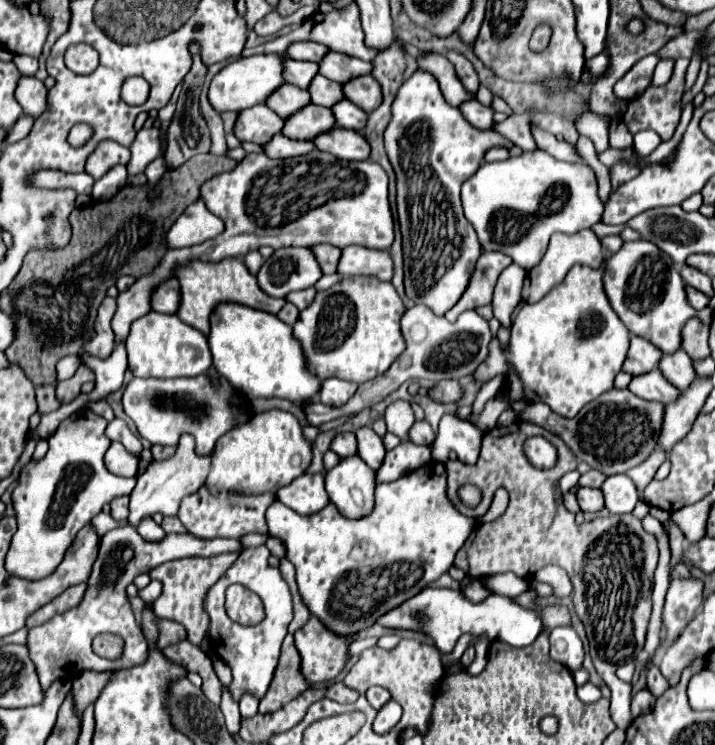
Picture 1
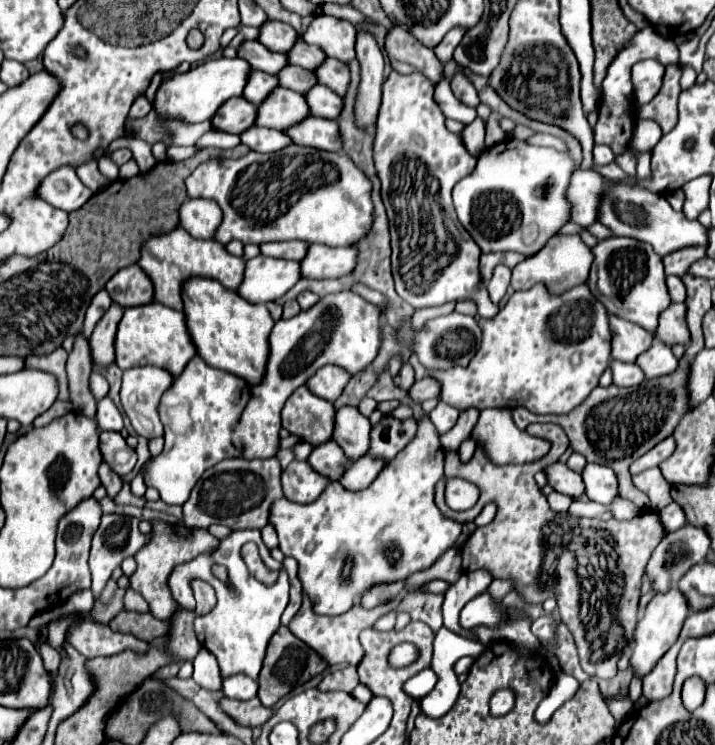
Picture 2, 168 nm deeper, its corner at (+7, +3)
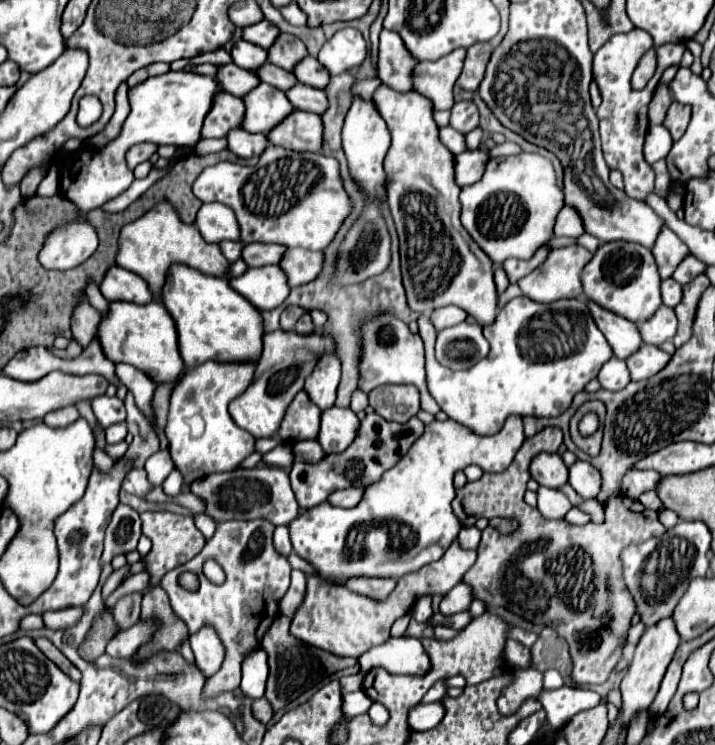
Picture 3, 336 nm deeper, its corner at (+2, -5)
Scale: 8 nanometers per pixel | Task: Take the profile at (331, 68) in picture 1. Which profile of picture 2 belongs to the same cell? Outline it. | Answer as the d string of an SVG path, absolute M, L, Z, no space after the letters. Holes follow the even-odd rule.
M297 42L297 46L293 46L293 50L289 52L289 64L301 66L311 72L315 72L317 66L321 66L321 62L325 62L325 58L327 58L327 54L319 46L313 46L307 42Z

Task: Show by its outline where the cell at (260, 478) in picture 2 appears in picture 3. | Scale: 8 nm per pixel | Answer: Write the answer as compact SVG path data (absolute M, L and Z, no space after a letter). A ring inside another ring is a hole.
M274 466L210 474L198 482L192 482L190 490L206 500L206 514L216 522L226 522L226 518L266 518L274 526L282 526L292 522L300 512L288 474Z

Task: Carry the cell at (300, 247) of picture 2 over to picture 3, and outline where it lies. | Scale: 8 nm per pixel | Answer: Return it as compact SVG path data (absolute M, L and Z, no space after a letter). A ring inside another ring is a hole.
M250 242L242 248L242 260L248 268L254 266L266 266L266 264L278 264L278 258L282 256L282 250L286 250L280 244L264 244L264 242Z

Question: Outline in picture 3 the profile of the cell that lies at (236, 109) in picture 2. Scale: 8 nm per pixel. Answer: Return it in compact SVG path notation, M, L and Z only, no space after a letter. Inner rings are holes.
M218 92L212 100L212 108L202 124L202 138L224 138L228 130L240 128L244 106L240 98L228 92Z

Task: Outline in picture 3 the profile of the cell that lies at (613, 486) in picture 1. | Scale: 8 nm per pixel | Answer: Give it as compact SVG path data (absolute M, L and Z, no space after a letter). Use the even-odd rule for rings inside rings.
M576 460L572 466L568 466L568 484L584 500L592 500L594 494L598 494L600 490L600 474L588 462Z

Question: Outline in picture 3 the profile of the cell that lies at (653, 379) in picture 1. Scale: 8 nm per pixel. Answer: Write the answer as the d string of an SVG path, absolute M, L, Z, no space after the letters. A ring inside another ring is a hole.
M610 358L598 372L598 382L606 390L622 390L630 382L630 374L626 370L624 360Z

